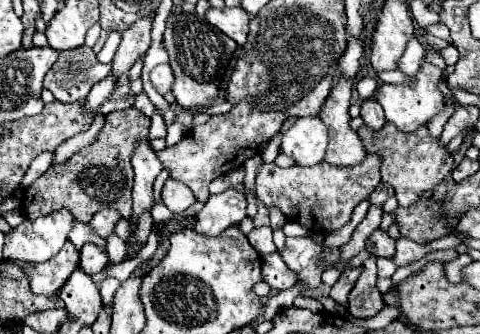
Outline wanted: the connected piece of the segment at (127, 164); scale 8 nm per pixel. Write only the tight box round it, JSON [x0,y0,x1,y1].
[23,107,151,221]

